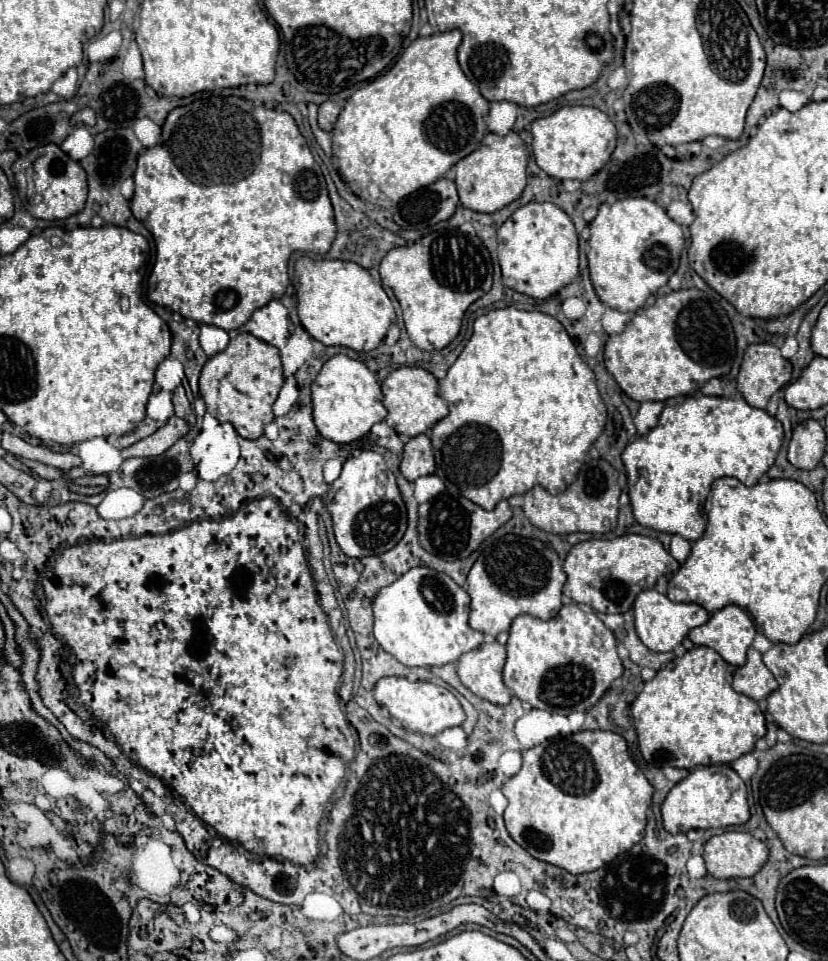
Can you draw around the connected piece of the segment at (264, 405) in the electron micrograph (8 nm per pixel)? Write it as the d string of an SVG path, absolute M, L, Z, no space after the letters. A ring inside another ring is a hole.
M237 333L231 337L227 349L205 363L199 379L199 393L213 417L229 421L245 439L259 439L265 425L275 419L273 403L283 381L279 349L259 341L251 333Z

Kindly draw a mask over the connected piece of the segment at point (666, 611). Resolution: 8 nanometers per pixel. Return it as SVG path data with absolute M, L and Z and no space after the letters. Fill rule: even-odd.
M645 589L637 595L633 603L635 613L635 629L639 639L651 649L651 651L673 651L693 627L699 627L707 623L709 613L697 605L697 603L673 603L667 595L657 593L655 589Z

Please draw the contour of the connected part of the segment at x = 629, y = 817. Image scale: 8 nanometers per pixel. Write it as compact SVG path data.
M579 731L525 749L521 771L509 777L501 791L509 799L505 809L509 835L535 859L553 863L573 875L591 873L637 845L645 835L647 809L653 797L653 785L631 761L627 741L613 731Z

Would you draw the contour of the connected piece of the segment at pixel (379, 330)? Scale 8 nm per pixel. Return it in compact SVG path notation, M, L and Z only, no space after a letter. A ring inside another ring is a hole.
M301 257L295 263L295 273L298 277L296 307L301 325L323 345L343 345L359 353L371 351L383 341L389 325L395 323L391 299L361 265Z

